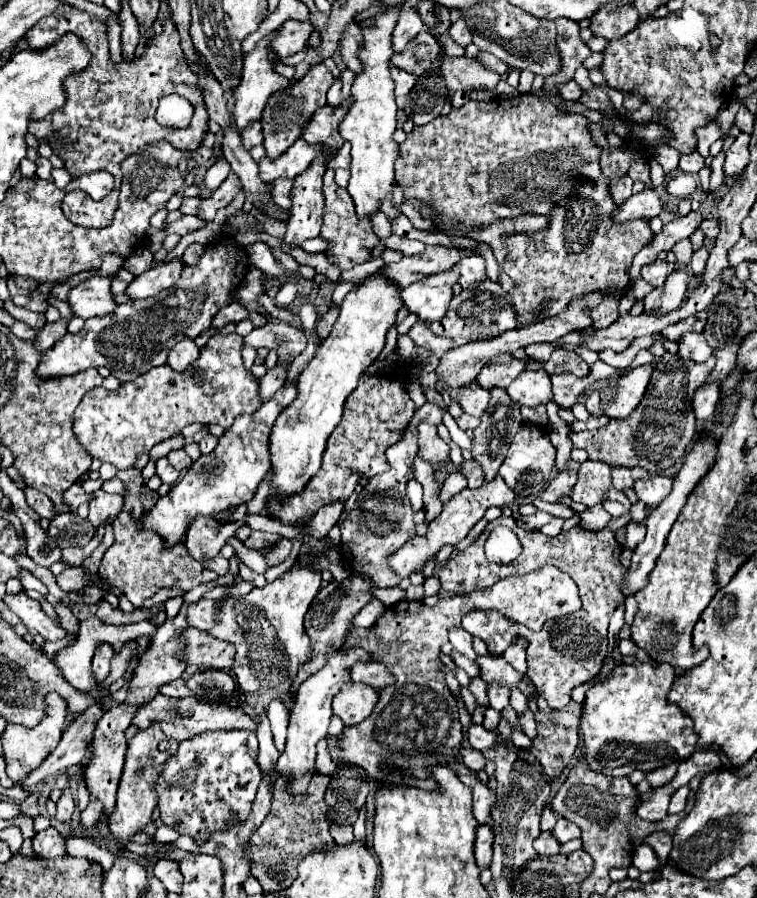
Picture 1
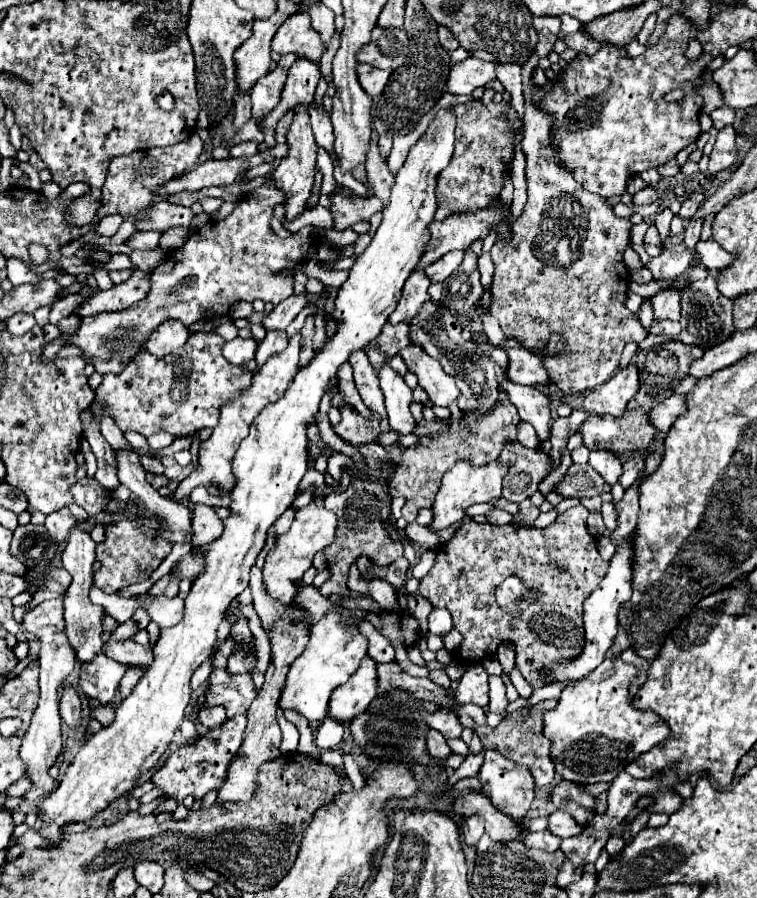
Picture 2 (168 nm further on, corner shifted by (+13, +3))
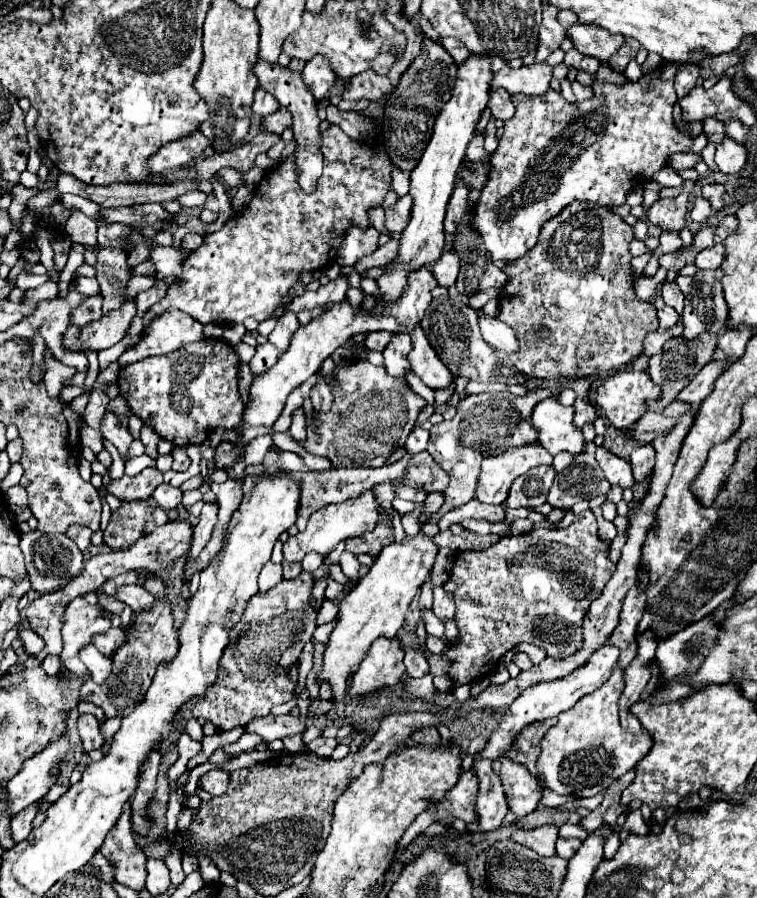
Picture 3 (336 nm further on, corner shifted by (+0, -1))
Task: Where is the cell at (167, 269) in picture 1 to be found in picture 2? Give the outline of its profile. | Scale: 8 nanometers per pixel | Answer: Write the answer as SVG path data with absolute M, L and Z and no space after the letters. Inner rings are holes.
M134 270L126 282L112 286L106 292L96 292L92 298L88 298L80 308L80 316L98 314L106 310L124 310L134 302L138 302L140 298L144 298L148 290L150 290L150 274Z

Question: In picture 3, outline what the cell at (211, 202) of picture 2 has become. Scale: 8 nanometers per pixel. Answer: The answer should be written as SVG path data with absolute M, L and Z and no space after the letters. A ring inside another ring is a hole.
M195 190L195 192L185 192L185 194L177 196L177 202L179 202L181 206L203 206L205 200L207 200L207 196L205 196L203 192L199 192L199 190Z

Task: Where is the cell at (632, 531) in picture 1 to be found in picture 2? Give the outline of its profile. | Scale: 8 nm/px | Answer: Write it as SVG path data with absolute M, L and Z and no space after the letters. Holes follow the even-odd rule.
M604 502L602 504L602 518L604 518L604 524L610 532L614 532L618 528L618 514L616 514L616 508L612 502Z

